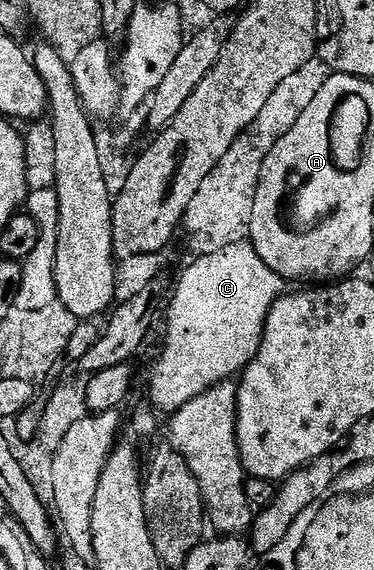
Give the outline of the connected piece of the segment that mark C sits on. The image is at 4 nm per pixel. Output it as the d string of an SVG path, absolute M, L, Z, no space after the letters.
M243 242L226 246L225 249L218 250L216 253L208 253L195 257L194 262L183 272L172 296L172 300L166 306L166 322L168 330L166 332L166 344L162 350L160 360L155 364L152 376L150 378L150 400L155 406L164 411L165 414L177 412L186 403L192 401L196 397L200 397L206 390L213 388L218 384L231 381L233 378L239 377L247 368L248 363L252 361L258 354L260 343L264 337L264 327L266 326L266 318L270 314L270 310L274 306L274 302L279 296L285 295L286 282L274 270L270 270L270 266L266 266L266 262L262 262L262 258L256 253L251 243Z

